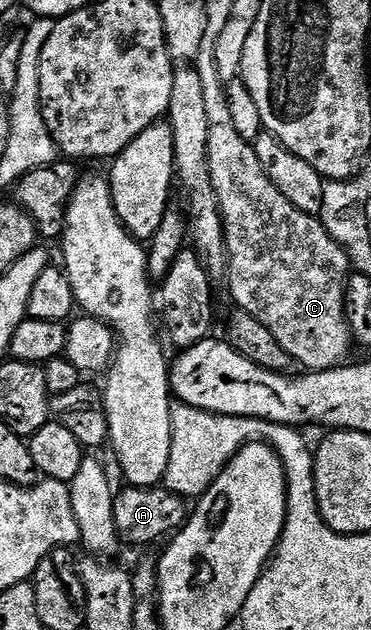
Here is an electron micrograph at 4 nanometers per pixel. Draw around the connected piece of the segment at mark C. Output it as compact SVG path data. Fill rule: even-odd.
M200 66L198 68L199 74L201 75L201 87L202 87L202 95L203 101L205 101L205 109L207 111L207 165L210 167L210 181L213 183L213 187L215 188L215 194L217 195L217 199L219 200L219 212L223 214L223 235L227 239L227 260L225 262L226 272L231 272L231 297L236 301L238 308L242 310L242 312L247 313L251 316L255 321L258 321L259 324L263 325L266 329L270 331L273 335L273 339L277 339L277 343L287 352L288 358L292 362L300 361L304 366L302 367L307 371L314 371L316 373L320 373L321 371L325 371L326 369L338 369L340 365L344 364L348 360L347 352L350 351L351 345L353 346L353 338L351 335L351 328L347 326L347 279L349 274L352 272L353 266L351 266L351 261L347 256L349 256L348 250L342 249L340 245L338 245L335 240L329 235L329 231L323 225L322 220L318 216L312 215L310 213L302 213L297 207L293 207L293 203L289 203L289 199L285 199L285 195L281 195L281 191L277 188L269 178L267 178L267 173L263 170L263 164L261 163L261 159L255 153L255 147L252 142L246 141L242 139L242 137L238 134L237 129L233 126L232 116L229 115L228 111L228 101L227 101L227 93L225 83L220 79L219 73L215 67L209 67L209 69L204 66Z

